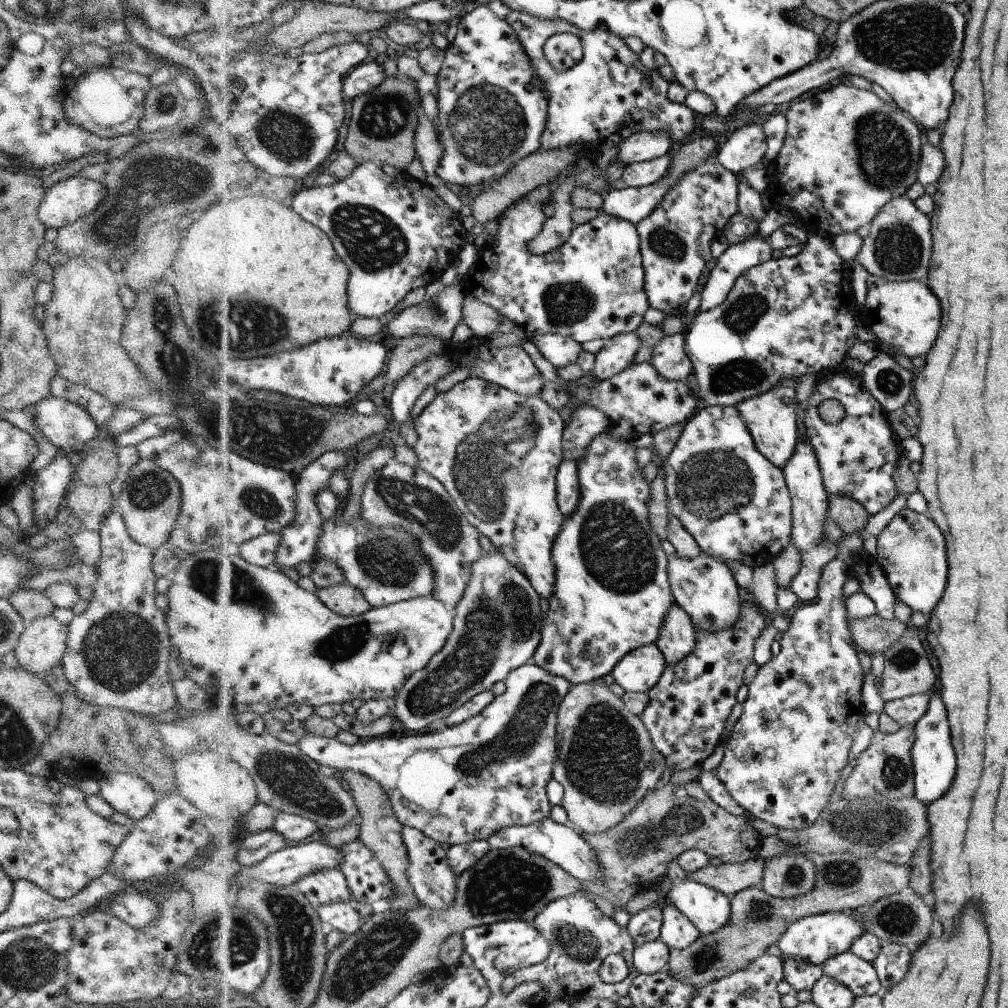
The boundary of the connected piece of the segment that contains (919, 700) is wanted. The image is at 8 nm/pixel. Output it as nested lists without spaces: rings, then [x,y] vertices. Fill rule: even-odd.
[[[917,694],[893,701],[886,701],[882,713],[904,727],[913,727],[927,713],[930,694]]]

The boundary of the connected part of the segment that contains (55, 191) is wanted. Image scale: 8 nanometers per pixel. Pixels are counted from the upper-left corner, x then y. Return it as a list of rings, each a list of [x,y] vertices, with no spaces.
[[[77,174],[54,184],[38,206],[38,220],[48,229],[70,226],[94,212],[106,198],[106,184]]]

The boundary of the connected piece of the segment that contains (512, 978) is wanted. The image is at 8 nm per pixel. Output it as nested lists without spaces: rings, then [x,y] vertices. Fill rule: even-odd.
[[[585,892],[552,901],[532,924],[551,942],[551,953],[546,960],[508,976],[503,981],[502,994],[512,993],[526,982],[542,982],[542,986],[550,990],[550,998],[568,999],[571,1003],[581,998],[600,998],[616,1003],[622,996],[628,995],[632,980],[639,974],[632,958],[635,941],[626,927],[604,915]],[[610,954],[620,954],[627,962],[629,974],[622,982],[605,983],[599,977],[600,964]]]

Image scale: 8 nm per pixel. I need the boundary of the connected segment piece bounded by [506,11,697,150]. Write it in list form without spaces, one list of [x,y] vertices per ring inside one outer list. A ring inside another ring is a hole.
[[[512,11],[506,16],[506,20],[519,36],[528,58],[531,59],[532,66],[536,68],[539,79],[542,80],[544,90],[548,90],[548,122],[542,136],[542,149],[558,150],[566,146],[580,147],[581,145],[589,145],[592,149],[600,145],[603,148],[612,148],[619,146],[622,141],[626,141],[634,134],[656,132],[656,130],[666,132],[672,138],[672,142],[677,145],[679,141],[697,130],[695,112],[684,103],[672,104],[666,98],[668,82],[660,76],[656,67],[652,70],[647,69],[640,61],[639,55],[634,53],[620,36],[604,28],[592,31],[580,30],[565,20],[544,20],[524,11]],[[558,33],[575,34],[580,38],[583,48],[582,60],[570,70],[562,70],[562,72],[556,72],[544,56],[546,40]]]

